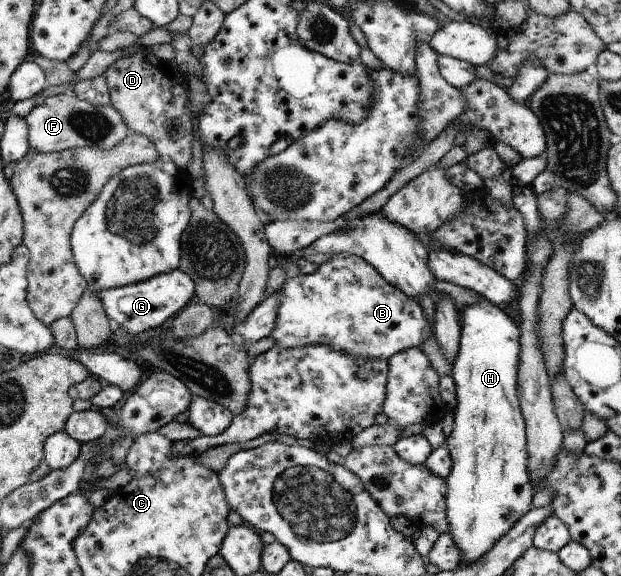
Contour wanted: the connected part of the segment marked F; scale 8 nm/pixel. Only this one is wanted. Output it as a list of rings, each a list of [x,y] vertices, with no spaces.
[[[66,94],[45,98],[41,105],[25,116],[25,121],[29,125],[30,147],[41,152],[60,152],[86,145],[109,151],[124,142],[130,134],[124,117],[113,105],[96,105]]]

